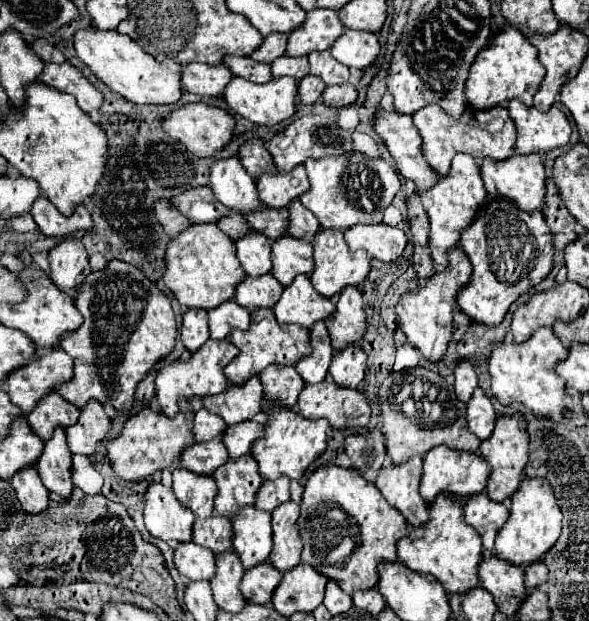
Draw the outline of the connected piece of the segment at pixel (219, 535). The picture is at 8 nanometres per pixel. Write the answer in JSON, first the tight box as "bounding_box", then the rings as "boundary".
{"bounding_box":[193,514,231,554],"boundary":[[[213,514],[207,520],[195,520],[193,542],[211,548],[215,554],[231,550],[231,520],[221,514]]]}

